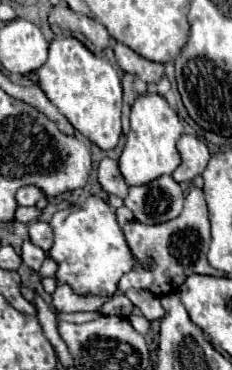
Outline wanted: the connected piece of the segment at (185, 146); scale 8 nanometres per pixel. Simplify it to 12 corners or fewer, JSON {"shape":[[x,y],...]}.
{"shape":[[182,135],[174,181],[192,181],[210,159],[204,141]]}

